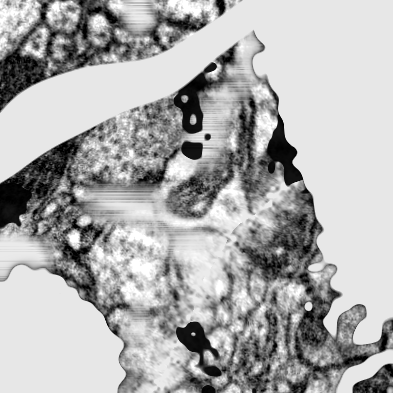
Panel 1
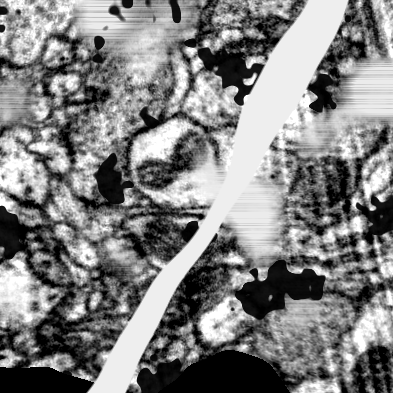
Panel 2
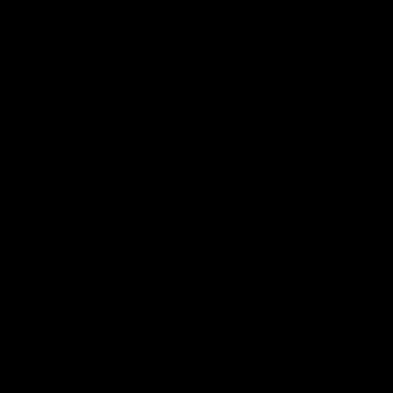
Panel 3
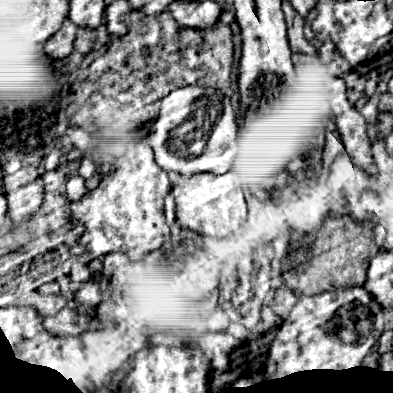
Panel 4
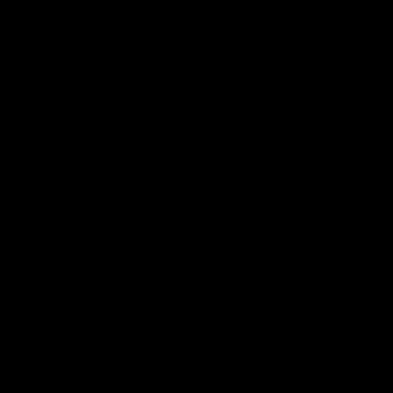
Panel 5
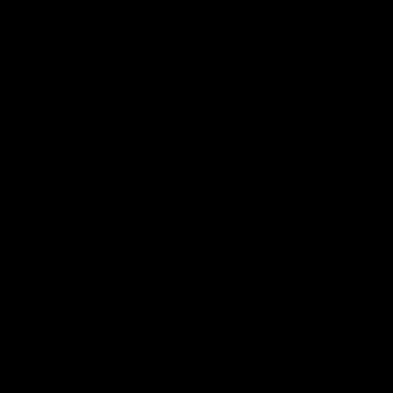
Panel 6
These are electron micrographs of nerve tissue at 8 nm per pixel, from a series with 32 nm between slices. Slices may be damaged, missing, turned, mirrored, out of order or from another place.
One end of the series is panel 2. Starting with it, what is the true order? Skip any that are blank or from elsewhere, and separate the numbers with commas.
2, 1, 4

